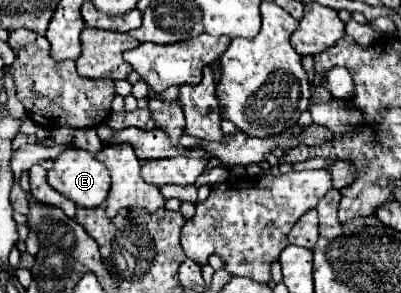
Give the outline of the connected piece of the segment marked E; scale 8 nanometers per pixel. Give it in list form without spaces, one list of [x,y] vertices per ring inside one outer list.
[[[67,148],[63,150],[63,154],[59,154],[59,158],[55,158],[53,168],[47,172],[47,182],[65,198],[73,200],[77,206],[83,208],[103,206],[109,194],[109,172],[105,170],[105,166],[99,160],[95,160],[91,152],[77,150],[77,148]]]

